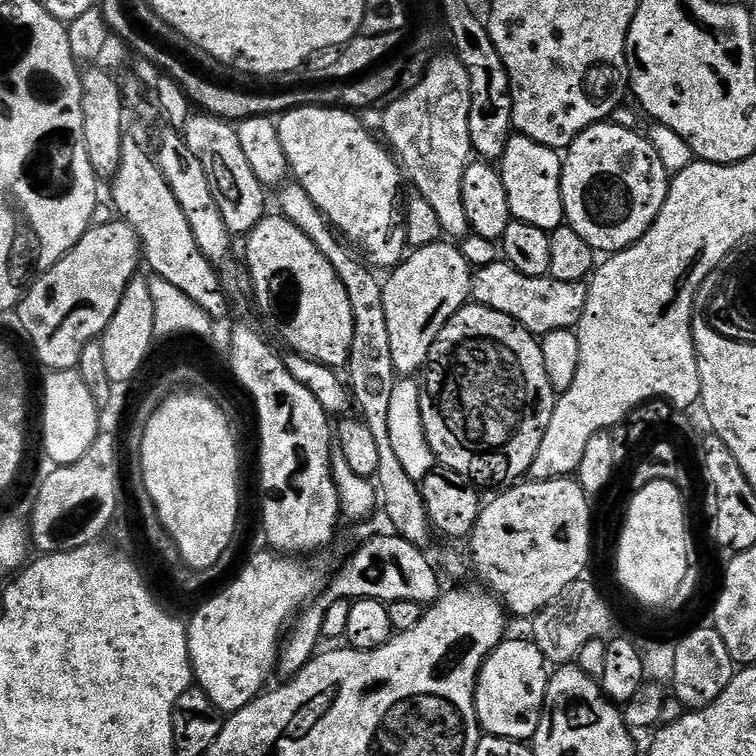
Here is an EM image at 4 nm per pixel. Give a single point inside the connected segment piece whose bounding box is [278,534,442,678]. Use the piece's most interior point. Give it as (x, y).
(388, 568)

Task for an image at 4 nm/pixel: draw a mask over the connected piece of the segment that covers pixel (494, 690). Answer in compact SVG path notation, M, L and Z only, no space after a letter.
M531 639L502 640L485 660L476 680L475 710L481 729L487 735L529 741L543 712L549 675L547 660Z

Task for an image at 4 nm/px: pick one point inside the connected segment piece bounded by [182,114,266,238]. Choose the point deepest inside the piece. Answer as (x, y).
(214, 141)

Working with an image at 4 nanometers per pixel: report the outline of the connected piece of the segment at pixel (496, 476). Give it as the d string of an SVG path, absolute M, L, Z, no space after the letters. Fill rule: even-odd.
M469 302L446 322L446 326L442 326L434 346L430 346L423 376L424 380L419 381L422 426L439 467L468 477L481 490L503 489L531 473L534 454L538 454L538 446L542 446L542 434L546 426L550 426L558 399L546 375L537 337L514 318Z

